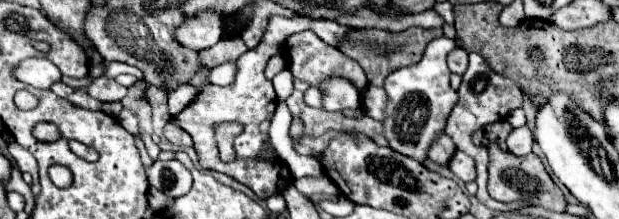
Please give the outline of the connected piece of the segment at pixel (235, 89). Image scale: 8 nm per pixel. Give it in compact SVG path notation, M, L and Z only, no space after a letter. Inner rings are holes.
M271 16L259 46L253 50L247 50L239 58L239 62L237 62L239 72L237 72L235 82L229 86L211 86L211 84L199 86L199 94L191 100L191 104L183 112L179 112L175 118L171 118L173 124L183 128L187 134L191 134L193 142L195 142L195 150L199 154L201 168L217 170L217 172L223 172L223 174L235 178L237 182L249 186L259 198L267 198L271 194L281 192L283 184L287 186L287 182L289 182L289 168L285 162L281 162L279 158L275 162L267 162L259 156L265 148L269 150L267 130L269 130L271 118L277 108L277 96L275 96L273 84L265 78L263 70L265 70L269 58L279 54L285 40L291 34L297 34L303 30L313 30L323 42L333 44L333 46L335 46L335 40L343 40L343 32L347 32L345 26L331 22L331 20L311 20L307 16L305 18L303 16L299 16L299 18ZM221 122L241 122L245 126L243 134L239 134L235 138L235 146L237 146L237 160L235 162L221 162L221 158L219 158L217 142L213 138L213 126L221 124Z

